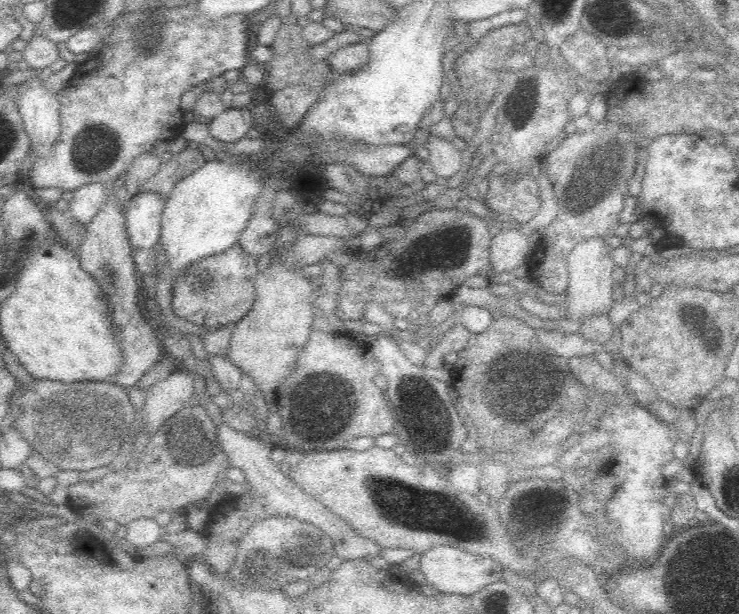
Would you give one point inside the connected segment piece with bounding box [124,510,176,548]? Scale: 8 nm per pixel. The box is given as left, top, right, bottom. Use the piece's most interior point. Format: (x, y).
(143, 532)

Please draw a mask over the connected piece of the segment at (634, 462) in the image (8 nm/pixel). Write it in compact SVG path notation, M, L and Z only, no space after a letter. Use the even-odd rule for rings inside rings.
M614 406L600 420L600 428L614 432L616 460L614 476L618 476L620 492L608 502L606 518L616 526L616 540L624 546L630 558L644 562L656 558L664 544L664 520L670 514L662 502L652 496L654 484L662 478L662 464L672 460L672 448L678 440L676 430L670 424L662 424L658 416L646 412L640 406Z

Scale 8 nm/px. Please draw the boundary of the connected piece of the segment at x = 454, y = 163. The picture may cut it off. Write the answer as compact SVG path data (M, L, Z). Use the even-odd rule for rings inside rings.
M429 136L426 151L423 153L426 161L431 165L437 181L443 182L451 176L457 175L462 160L461 147L455 147L455 140L446 140L442 137Z

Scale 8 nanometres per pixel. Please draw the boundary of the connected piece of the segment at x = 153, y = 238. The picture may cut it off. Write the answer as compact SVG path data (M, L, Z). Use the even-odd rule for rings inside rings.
M136 194L124 206L126 234L132 248L152 249L160 240L160 222L165 208L160 194Z

